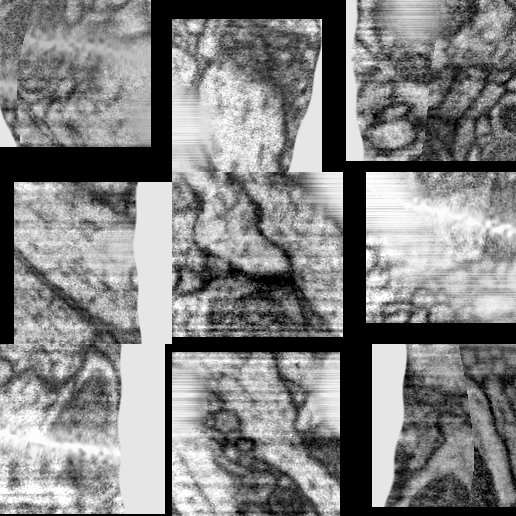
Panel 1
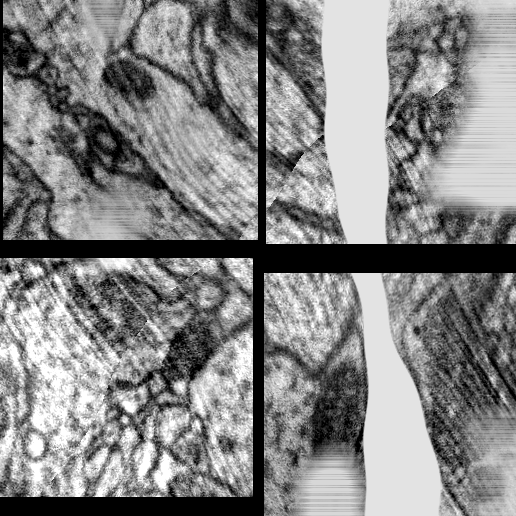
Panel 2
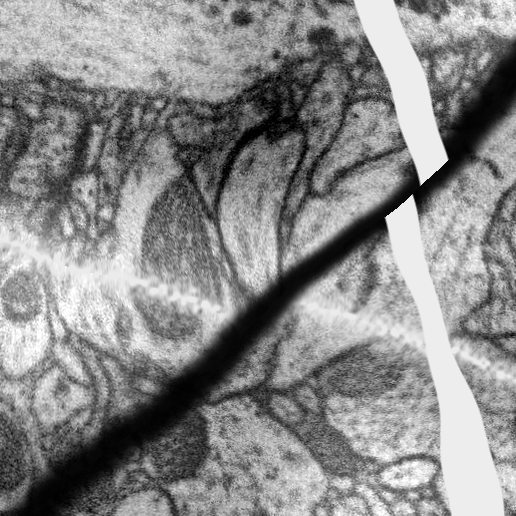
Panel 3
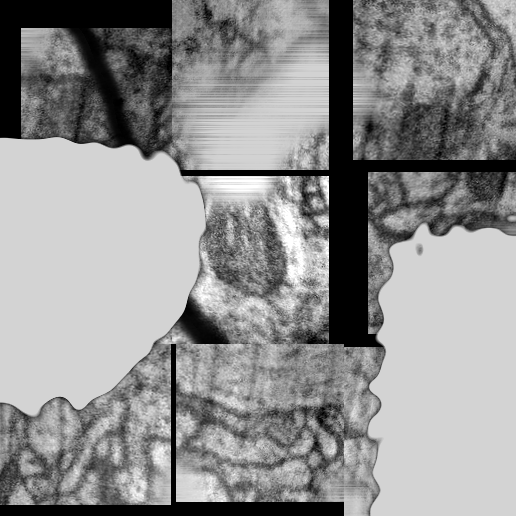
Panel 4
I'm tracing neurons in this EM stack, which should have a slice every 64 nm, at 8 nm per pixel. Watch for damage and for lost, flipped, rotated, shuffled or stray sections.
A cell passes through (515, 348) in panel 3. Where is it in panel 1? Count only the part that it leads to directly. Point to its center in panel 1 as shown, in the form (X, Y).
(190, 283)

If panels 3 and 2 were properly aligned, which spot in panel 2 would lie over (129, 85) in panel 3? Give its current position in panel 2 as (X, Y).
(466, 18)

